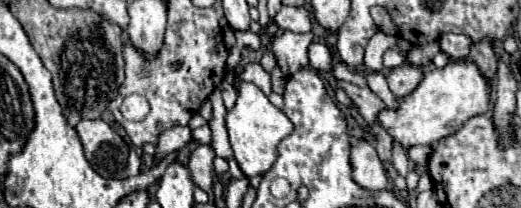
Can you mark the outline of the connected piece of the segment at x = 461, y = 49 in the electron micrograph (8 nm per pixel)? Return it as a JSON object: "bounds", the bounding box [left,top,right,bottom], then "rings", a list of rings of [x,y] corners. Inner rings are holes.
{"bounds":[440,33,472,59],"rings":[[[446,33],[440,37],[440,49],[452,59],[466,59],[472,47],[472,39],[464,33]]]}

